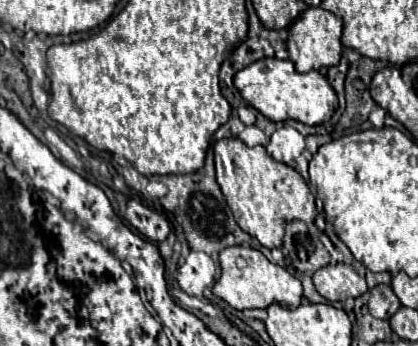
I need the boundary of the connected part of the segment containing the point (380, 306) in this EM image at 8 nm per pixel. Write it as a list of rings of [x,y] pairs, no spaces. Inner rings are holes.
[[[376,285],[370,291],[370,301],[368,301],[368,309],[374,317],[378,319],[390,319],[398,309],[402,307],[400,299],[396,297],[396,293],[392,291],[390,285]]]

